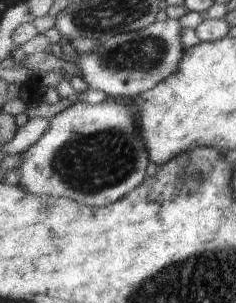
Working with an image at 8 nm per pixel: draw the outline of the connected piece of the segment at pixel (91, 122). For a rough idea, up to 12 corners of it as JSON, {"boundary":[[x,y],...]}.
{"boundary":[[79,101],[19,185],[104,208],[147,182],[140,112]]}

